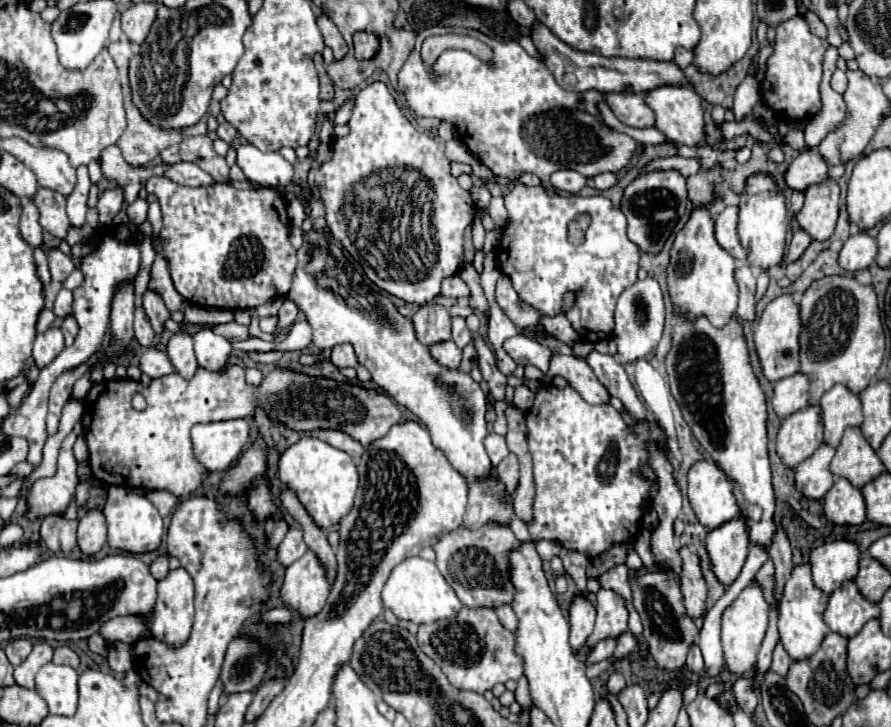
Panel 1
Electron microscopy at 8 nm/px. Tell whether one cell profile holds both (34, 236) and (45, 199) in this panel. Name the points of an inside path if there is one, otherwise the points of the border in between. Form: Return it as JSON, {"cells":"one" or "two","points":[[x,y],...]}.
{"cells":"two","points":[[33,199],[33,202],[35,202],[38,208],[39,224],[41,224],[42,229],[45,232]]}

